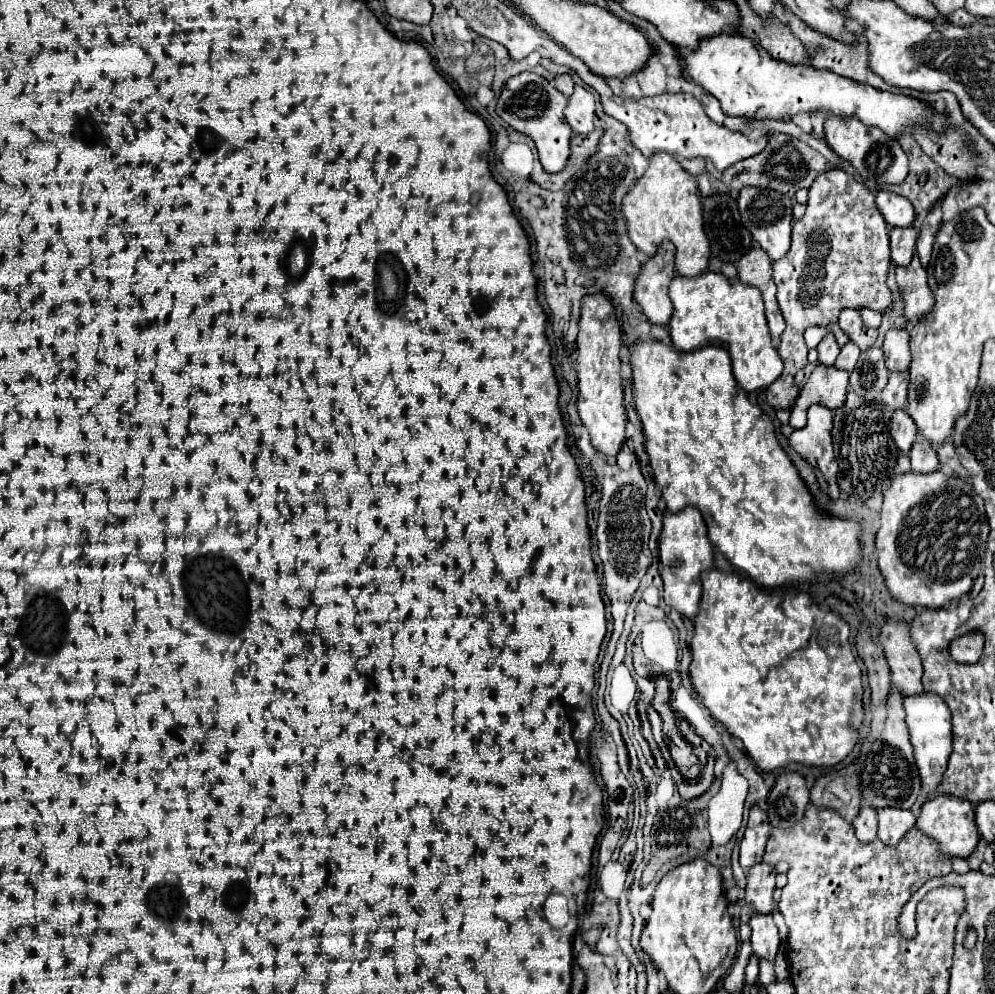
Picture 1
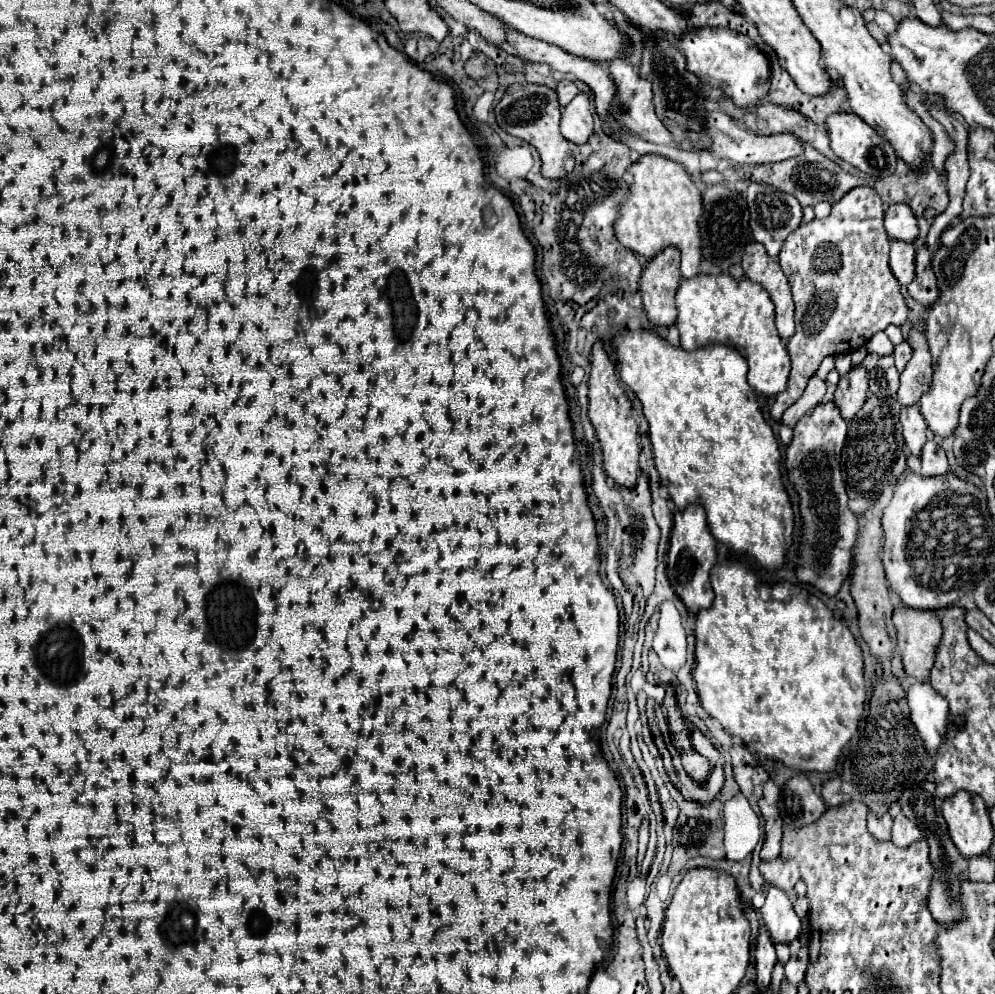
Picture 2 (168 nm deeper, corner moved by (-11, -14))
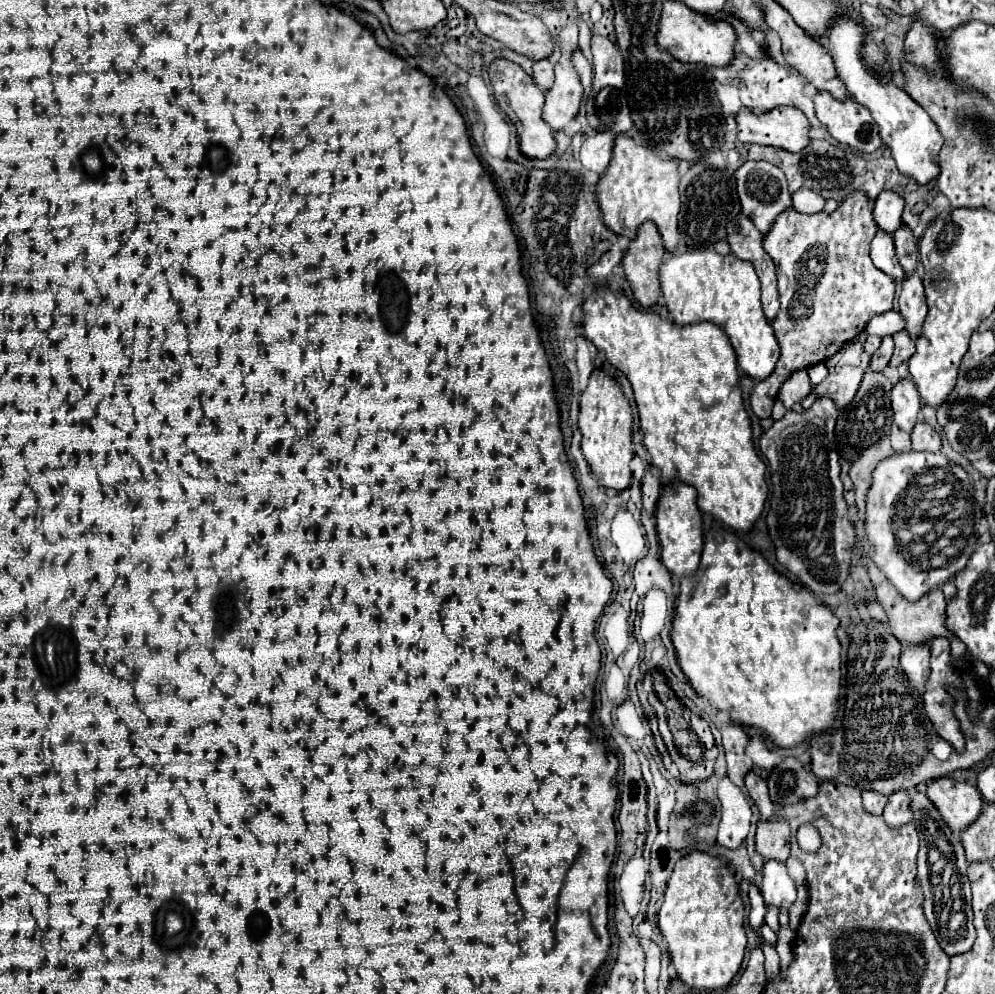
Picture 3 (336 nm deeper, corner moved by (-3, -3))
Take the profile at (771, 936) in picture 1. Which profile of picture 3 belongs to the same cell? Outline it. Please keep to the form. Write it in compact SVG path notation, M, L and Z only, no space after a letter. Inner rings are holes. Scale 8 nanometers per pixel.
M766 861L764 869L764 883L760 887L760 893L764 897L766 907L776 907L780 909L790 909L794 899L796 899L796 887L794 881L790 879L784 863L778 861Z

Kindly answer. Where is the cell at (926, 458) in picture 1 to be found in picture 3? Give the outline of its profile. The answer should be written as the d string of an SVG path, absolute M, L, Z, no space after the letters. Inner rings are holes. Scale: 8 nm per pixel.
M918 423L912 431L912 449L914 451L928 451L928 453L940 453L942 441L940 433L930 427L928 423Z

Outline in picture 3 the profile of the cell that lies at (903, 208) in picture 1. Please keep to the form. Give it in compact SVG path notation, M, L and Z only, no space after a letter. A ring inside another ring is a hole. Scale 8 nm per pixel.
M884 191L876 199L874 221L882 231L894 233L902 225L902 209L904 209L904 199L892 191Z

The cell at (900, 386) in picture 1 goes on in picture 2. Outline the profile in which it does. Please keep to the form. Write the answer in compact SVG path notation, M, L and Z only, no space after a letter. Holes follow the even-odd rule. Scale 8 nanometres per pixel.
M918 318L908 334L908 342L914 350L912 360L906 364L904 372L900 374L900 388L898 388L898 402L902 406L912 406L918 404L922 394L928 392L930 380L932 380L932 366L930 366L930 352L928 352L928 342L926 334L922 330L922 320Z

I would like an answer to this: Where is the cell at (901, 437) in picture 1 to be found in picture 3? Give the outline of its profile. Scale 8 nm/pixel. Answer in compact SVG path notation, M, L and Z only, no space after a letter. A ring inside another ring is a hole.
M908 377L908 379L902 379L894 385L892 389L892 411L894 411L894 421L896 425L906 431L906 433L912 433L914 425L916 425L916 417L918 417L918 411L922 407L922 401L920 401L920 395L916 391L916 385L914 381Z

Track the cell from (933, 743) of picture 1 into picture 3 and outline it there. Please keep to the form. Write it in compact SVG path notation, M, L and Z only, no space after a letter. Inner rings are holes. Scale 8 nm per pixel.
M912 645L906 647L900 655L900 665L906 671L908 679L912 681L912 685L922 691L928 677L930 677L930 649L928 645Z

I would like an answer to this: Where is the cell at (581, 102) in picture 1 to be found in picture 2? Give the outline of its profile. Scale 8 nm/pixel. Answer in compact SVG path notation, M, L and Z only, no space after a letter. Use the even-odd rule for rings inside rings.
M578 92L576 98L562 108L560 130L562 136L572 144L586 144L594 132L594 118L592 118L592 102L584 92Z

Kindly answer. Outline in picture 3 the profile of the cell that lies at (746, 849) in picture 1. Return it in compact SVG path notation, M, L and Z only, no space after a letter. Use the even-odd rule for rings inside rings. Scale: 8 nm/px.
M748 773L748 777L746 777L746 789L748 789L752 801L756 803L756 807L760 809L762 819L768 821L776 809L774 809L774 803L770 801L766 781L762 777L758 777L756 773Z

